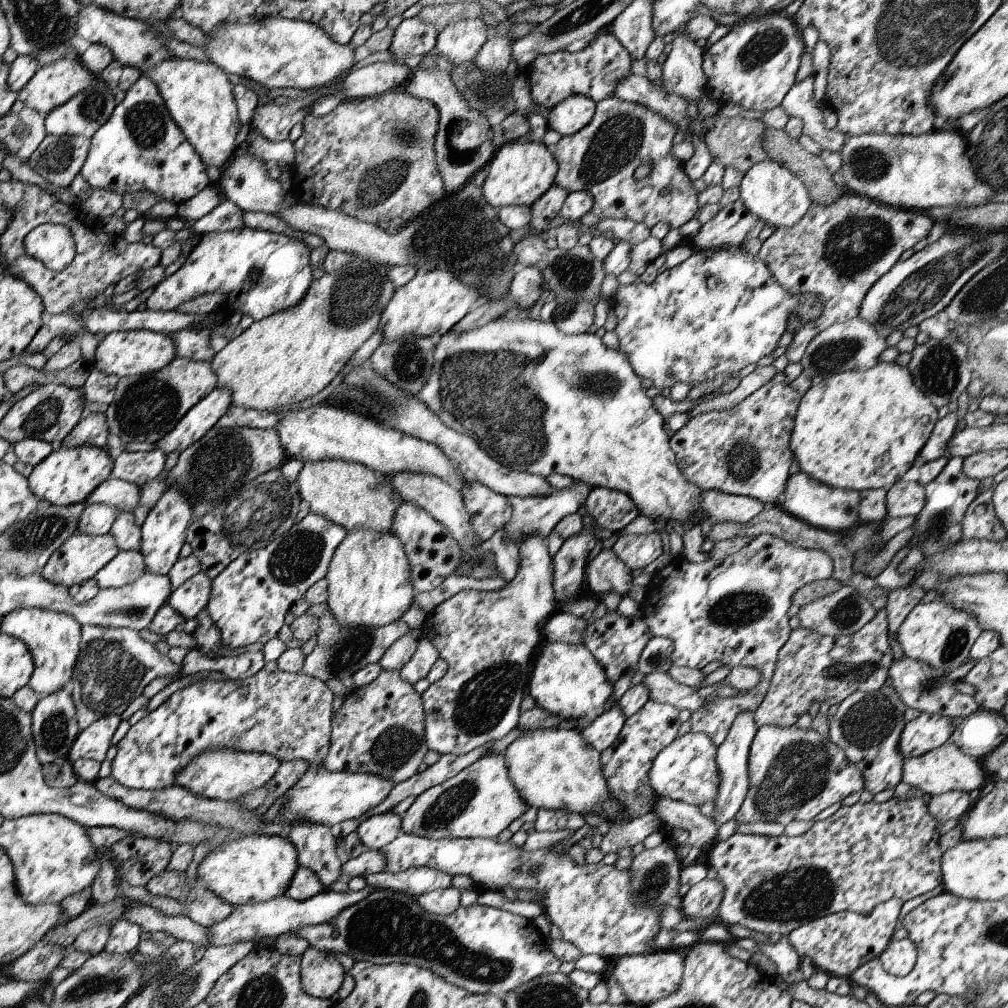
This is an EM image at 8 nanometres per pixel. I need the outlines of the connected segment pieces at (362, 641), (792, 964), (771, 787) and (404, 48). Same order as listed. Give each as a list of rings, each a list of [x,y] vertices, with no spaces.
[[[402,619],[376,628],[371,626],[341,628],[334,644],[326,644],[326,646],[316,645],[314,647],[312,653],[305,658],[299,672],[312,678],[319,678],[322,682],[330,680],[330,678],[337,678],[338,680],[350,678],[366,665],[378,663],[388,648],[396,640],[400,640],[404,634],[408,634],[409,630],[409,626],[404,624]]]
[[[782,935],[782,938],[776,943],[761,942],[758,944],[760,952],[775,962],[776,977],[782,978],[786,984],[797,984],[804,979],[803,972],[799,968],[799,954],[792,948],[788,935]]]
[[[762,726],[758,729],[750,745],[747,760],[749,787],[746,798],[736,814],[735,819],[740,824],[753,822],[777,822],[786,826],[791,820],[814,820],[824,808],[842,802],[852,793],[862,793],[864,778],[862,773],[844,754],[844,750],[832,744],[826,737],[817,737],[814,733],[802,728],[790,726]]]
[[[418,18],[403,20],[395,29],[389,52],[394,58],[425,56],[436,46],[438,30]]]

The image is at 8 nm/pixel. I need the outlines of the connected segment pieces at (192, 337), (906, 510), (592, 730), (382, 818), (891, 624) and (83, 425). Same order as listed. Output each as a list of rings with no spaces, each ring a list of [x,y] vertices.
[[[180,330],[171,333],[171,336],[176,346],[176,357],[208,362],[214,360],[216,351],[210,346],[210,334],[203,331]]]
[[[898,480],[887,489],[884,521],[901,516],[916,517],[924,508],[925,500],[925,487],[919,482]]]
[[[616,703],[602,716],[598,716],[592,724],[587,724],[586,728],[580,732],[598,752],[604,752],[605,748],[610,748],[618,740],[624,724],[626,724],[626,719],[622,708]]]
[[[392,811],[373,815],[361,822],[356,832],[362,849],[379,850],[402,833],[401,817]]]
[[[910,584],[903,588],[888,591],[888,600],[886,600],[885,611],[888,621],[888,634],[897,636],[898,627],[904,622],[904,619],[911,610],[924,598],[925,592],[922,586]]]
[[[90,414],[84,420],[81,420],[62,440],[60,446],[62,448],[74,448],[74,446],[96,446],[96,448],[104,448],[110,454],[108,446],[108,424],[106,424],[105,414]]]

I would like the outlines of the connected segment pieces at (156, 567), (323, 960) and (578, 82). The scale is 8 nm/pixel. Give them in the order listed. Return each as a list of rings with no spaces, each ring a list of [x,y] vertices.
[[[167,486],[157,503],[149,510],[144,524],[141,526],[140,552],[144,556],[144,564],[152,574],[167,575],[173,564],[179,559],[180,549],[186,544],[186,531],[192,521],[192,506],[184,498],[178,486]]]
[[[308,947],[301,956],[302,990],[314,998],[332,999],[346,973],[334,954]]]
[[[600,32],[590,39],[584,50],[571,53],[566,50],[542,54],[526,69],[532,89],[532,100],[536,106],[551,109],[569,96],[587,96],[595,103],[614,95],[616,86],[629,81],[630,64],[633,61],[626,48],[612,32]]]

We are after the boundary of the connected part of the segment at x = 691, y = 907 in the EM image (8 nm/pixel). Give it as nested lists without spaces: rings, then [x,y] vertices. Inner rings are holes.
[[[704,879],[682,897],[682,914],[688,918],[710,918],[723,902],[724,885],[718,879]]]

